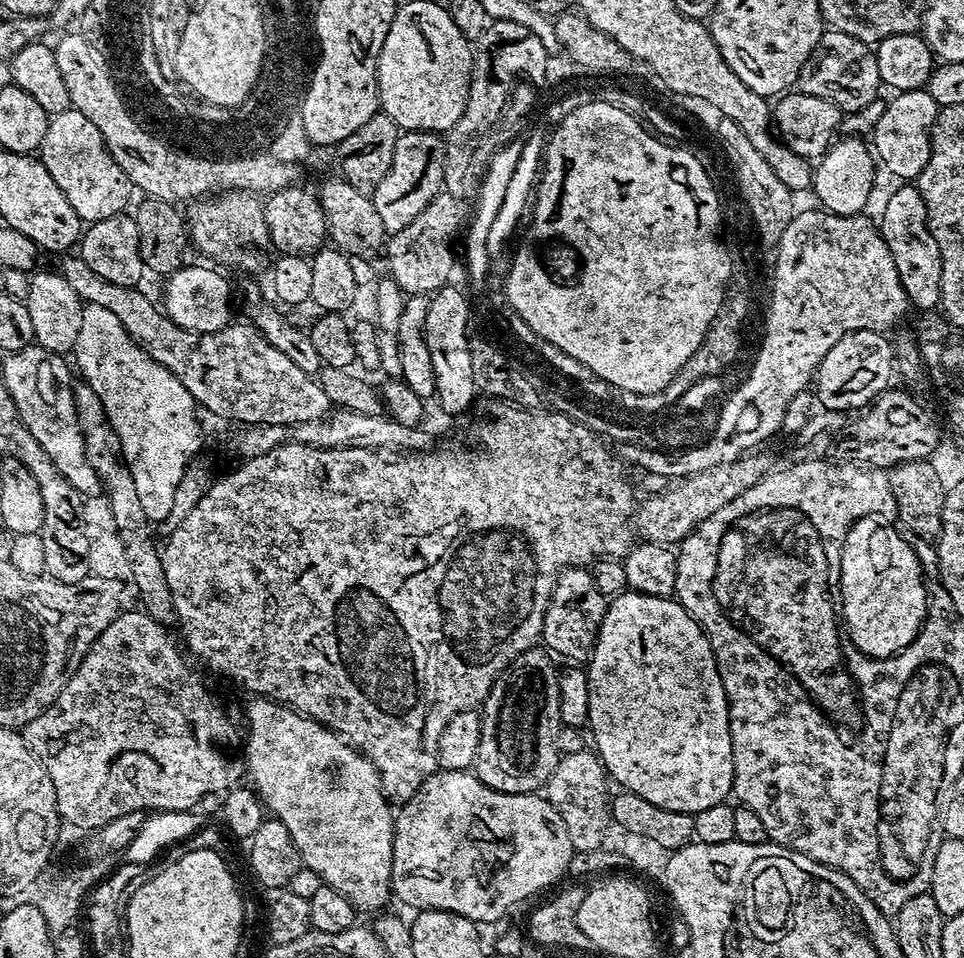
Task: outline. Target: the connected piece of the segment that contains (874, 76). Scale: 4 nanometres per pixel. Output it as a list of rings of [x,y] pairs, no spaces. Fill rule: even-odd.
[[[825,31],[820,37],[818,46],[814,46],[810,58],[806,58],[795,87],[802,94],[834,102],[834,106],[838,106],[841,113],[862,110],[864,106],[877,100],[882,92],[876,53],[869,45],[848,34]]]

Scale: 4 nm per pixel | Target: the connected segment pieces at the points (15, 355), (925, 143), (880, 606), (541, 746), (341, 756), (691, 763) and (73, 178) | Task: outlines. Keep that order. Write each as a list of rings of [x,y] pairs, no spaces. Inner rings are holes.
[[[33,343],[28,348],[7,353],[4,359],[2,379],[19,411],[19,417],[34,438],[41,443],[53,460],[54,466],[64,475],[66,482],[81,497],[101,495],[102,481],[99,473],[88,459],[82,443],[82,433],[76,416],[76,393],[73,369],[63,355],[41,348]]]
[[[924,88],[910,90],[909,92],[897,92],[887,101],[882,118],[874,126],[870,135],[870,144],[874,149],[874,156],[877,161],[892,176],[897,176],[897,181],[912,182],[920,177],[926,162],[930,162],[930,150],[932,149],[932,127],[936,121],[938,111],[937,104],[930,93]]]
[[[864,516],[847,532],[840,551],[840,612],[846,634],[860,652],[884,660],[894,656],[913,641],[928,614],[928,592],[923,561],[918,559],[911,541],[877,517]]]
[[[543,647],[527,648],[508,665],[484,699],[480,721],[482,738],[474,774],[488,788],[506,794],[536,794],[548,783],[562,755],[558,746],[560,723],[560,672],[557,661]]]
[[[249,700],[252,701],[248,704],[248,741],[244,744],[244,756],[248,759],[251,783],[264,801],[265,809],[290,830],[290,838],[294,838],[294,846],[298,846],[301,865],[314,870],[321,882],[338,890],[342,898],[356,907],[357,913],[376,914],[387,909],[388,899],[391,901],[394,896],[392,863],[396,818],[393,805],[384,795],[380,772],[345,737],[331,732],[325,724],[276,700]]]
[[[625,590],[619,595],[611,597],[606,614],[602,618],[602,626],[596,635],[596,645],[592,647],[592,654],[586,664],[586,671],[588,673],[588,685],[590,686],[590,706],[588,707],[588,723],[587,727],[592,728],[592,736],[590,732],[590,740],[594,745],[594,751],[600,757],[600,761],[604,763],[604,768],[608,771],[609,777],[613,781],[620,783],[619,787],[626,792],[633,792],[642,798],[646,798],[646,802],[654,802],[654,806],[662,806],[662,810],[678,810],[679,812],[698,813],[706,810],[706,806],[714,806],[715,804],[725,803],[733,795],[732,783],[734,782],[734,758],[732,757],[732,743],[730,742],[730,714],[728,713],[728,695],[722,686],[722,678],[718,674],[718,666],[716,665],[716,655],[712,649],[712,643],[708,640],[700,623],[696,621],[692,615],[680,605],[680,601],[675,598],[667,596],[647,596],[641,592],[634,592]]]
[[[59,112],[49,119],[38,158],[46,170],[50,170],[50,178],[58,182],[62,194],[66,194],[70,206],[74,206],[81,221],[91,222],[118,216],[127,209],[124,207],[128,204],[130,185],[126,174],[108,153],[102,134],[98,134],[98,126],[94,126],[94,122],[90,122],[90,118],[81,112]]]

